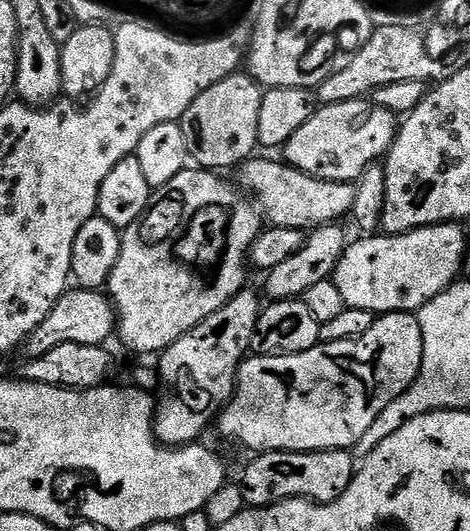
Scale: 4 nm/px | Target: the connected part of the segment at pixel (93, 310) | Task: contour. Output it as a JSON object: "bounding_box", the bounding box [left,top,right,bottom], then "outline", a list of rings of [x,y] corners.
{"bounding_box":[23,289,117,360],"outline":[[[69,289],[59,297],[55,309],[47,313],[47,321],[43,321],[39,329],[30,333],[23,344],[23,351],[29,354],[27,356],[30,360],[34,360],[43,357],[64,343],[100,347],[108,344],[109,338],[114,338],[116,326],[117,314],[113,310],[108,294],[101,291]]]}

